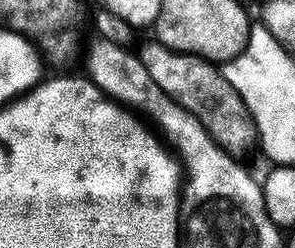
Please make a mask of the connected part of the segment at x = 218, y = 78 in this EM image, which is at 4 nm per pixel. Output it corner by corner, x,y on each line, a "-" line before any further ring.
149,38
141,48
138,55
142,66
146,66
146,74
158,82
158,86
172,101
182,107
202,126
212,139
229,154
241,154
248,147
257,143
256,124
252,120
250,110
242,102
242,98
224,77
223,71
213,61
204,60
194,54
175,52
160,43
155,38

